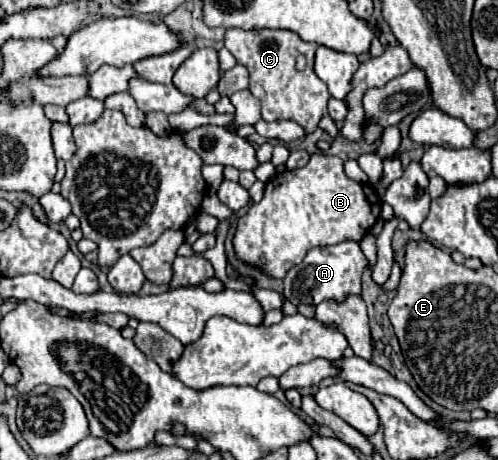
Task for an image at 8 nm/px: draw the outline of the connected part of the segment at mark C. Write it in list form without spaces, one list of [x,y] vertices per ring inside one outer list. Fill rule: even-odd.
[[[237,30],[225,32],[225,48],[235,56],[237,64],[249,70],[249,90],[261,100],[261,118],[267,122],[293,120],[303,126],[305,134],[319,128],[319,120],[327,114],[327,100],[331,98],[327,86],[313,72],[313,56],[317,44],[297,38],[291,30]],[[303,54],[307,60],[305,70],[295,68],[297,56]]]

